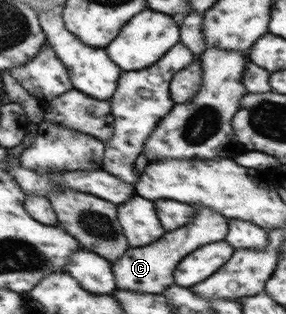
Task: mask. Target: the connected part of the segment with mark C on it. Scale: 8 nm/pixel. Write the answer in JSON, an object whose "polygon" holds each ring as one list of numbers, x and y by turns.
{"polygon":[[195,207,195,219,193,223,175,229,173,233,165,233,157,243,147,245,147,247,131,247,123,253,121,258,116,259,112,263,112,273,115,275,115,283,117,289,123,291,137,291,137,293,163,293,167,287,171,287,174,281,175,267,179,265,179,261,183,257,187,257,189,253,193,253,195,249,207,245,207,243,215,243,215,241,223,241,227,235,228,221,223,219,219,213,207,209,207,207]]}

